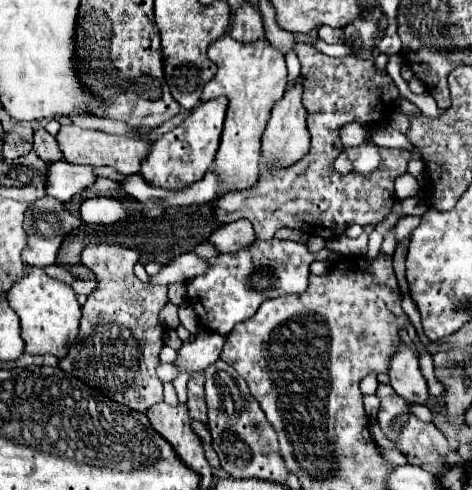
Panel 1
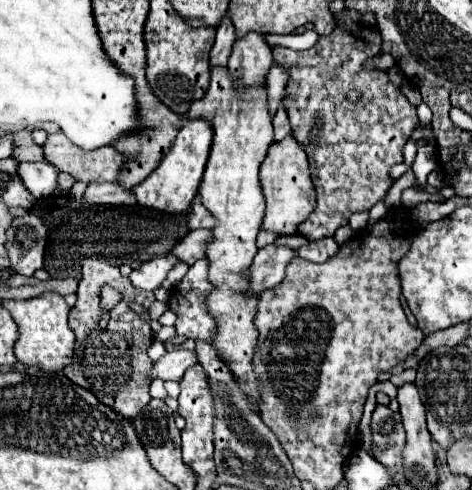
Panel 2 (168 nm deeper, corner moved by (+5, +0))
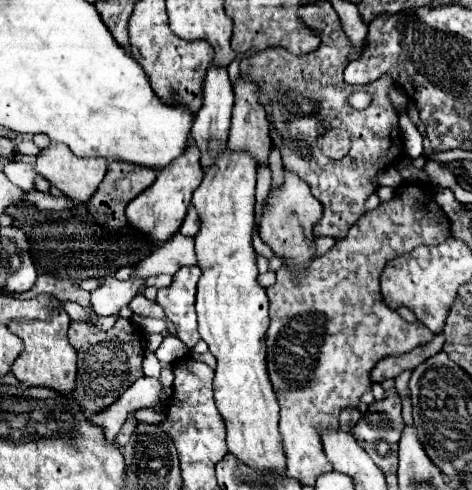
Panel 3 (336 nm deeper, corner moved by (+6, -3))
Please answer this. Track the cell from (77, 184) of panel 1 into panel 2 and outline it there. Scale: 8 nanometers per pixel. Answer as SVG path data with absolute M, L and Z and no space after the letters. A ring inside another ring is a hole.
M47 161L19 163L17 173L19 173L25 189L29 189L29 193L35 199L49 197L57 191L57 173L59 171L53 165L47 165Z

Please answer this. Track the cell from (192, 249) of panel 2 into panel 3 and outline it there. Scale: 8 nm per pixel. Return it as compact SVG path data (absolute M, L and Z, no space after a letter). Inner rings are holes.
M174 234L168 242L156 248L148 258L144 258L132 276L136 278L150 278L158 274L174 276L182 266L196 266L196 252L194 252L194 238Z

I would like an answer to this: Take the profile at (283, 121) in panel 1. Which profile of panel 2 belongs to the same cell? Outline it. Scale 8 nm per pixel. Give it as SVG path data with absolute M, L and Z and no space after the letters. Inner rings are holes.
M287 135L281 143L273 143L269 147L269 153L259 171L259 181L267 203L261 227L275 235L297 235L297 225L301 225L313 213L317 197L307 155L303 147L293 139L293 135Z

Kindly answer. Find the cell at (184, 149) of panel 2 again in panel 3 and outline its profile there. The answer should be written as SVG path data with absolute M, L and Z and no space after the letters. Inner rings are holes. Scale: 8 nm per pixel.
M190 140L184 154L180 158L174 158L168 166L164 166L158 172L156 182L128 204L128 208L126 208L128 222L136 230L142 230L144 234L148 234L148 238L152 238L158 244L170 240L172 234L176 234L178 228L182 226L182 220L190 206L192 192L200 186L202 176L204 176L204 172L200 166L200 150L194 144L194 140Z

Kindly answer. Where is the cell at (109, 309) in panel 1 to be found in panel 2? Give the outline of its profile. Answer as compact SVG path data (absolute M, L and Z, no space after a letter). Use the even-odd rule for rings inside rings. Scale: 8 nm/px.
M83 259L83 277L77 291L77 303L69 313L69 327L73 329L77 343L75 343L75 357L73 363L63 371L75 385L89 389L101 403L109 405L115 413L123 417L135 417L141 407L151 401L149 395L149 377L147 373L153 367L153 361L147 355L149 345L153 343L151 327L129 309L129 301L137 301L143 307L149 307L155 297L151 291L133 289L131 281L119 275L119 269L109 265L103 259ZM101 285L111 285L123 293L123 301L111 311L111 321L107 329L99 327L101 307L99 307L99 289Z

